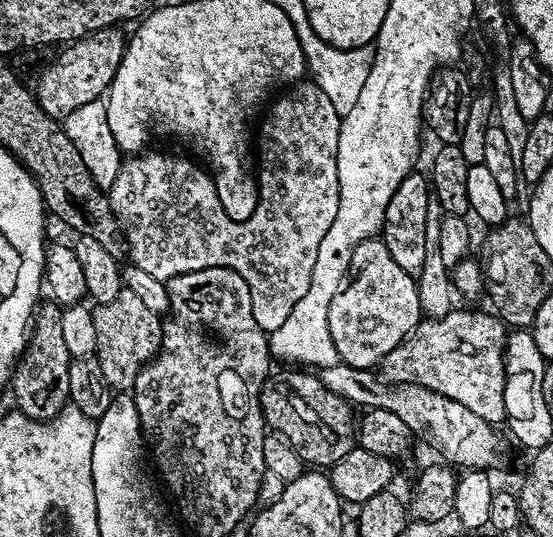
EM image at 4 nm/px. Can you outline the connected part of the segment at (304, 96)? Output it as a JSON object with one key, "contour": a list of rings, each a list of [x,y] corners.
{"contour":[[[302,80],[300,83],[286,88],[282,93],[285,94],[281,98],[278,96],[268,106],[267,112],[264,114],[264,117],[266,116],[265,122],[263,122],[263,117],[259,125],[259,196],[251,219],[232,221],[227,215],[227,211],[223,211],[223,203],[219,203],[219,195],[212,176],[196,160],[193,162],[188,161],[185,157],[172,157],[169,153],[142,151],[122,160],[121,170],[115,179],[115,183],[111,183],[111,187],[107,191],[113,214],[117,216],[117,224],[123,230],[123,240],[127,246],[127,257],[132,264],[143,267],[143,271],[147,271],[147,275],[155,275],[155,279],[166,283],[175,275],[183,275],[191,271],[203,271],[211,267],[233,269],[239,275],[243,275],[243,279],[249,285],[255,323],[259,323],[259,327],[265,330],[266,334],[273,333],[275,327],[283,327],[287,315],[291,315],[291,310],[295,308],[295,303],[299,303],[299,299],[303,299],[303,295],[307,295],[307,287],[311,287],[311,271],[315,271],[315,258],[319,255],[319,243],[323,239],[323,235],[327,235],[331,223],[335,223],[335,215],[339,212],[337,152],[339,151],[339,131],[341,130],[342,118],[335,111],[331,99],[327,99],[327,95],[323,95],[323,91],[317,85],[314,85],[312,80]]]}

